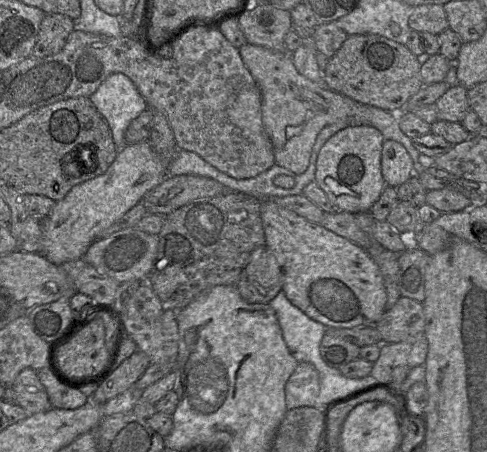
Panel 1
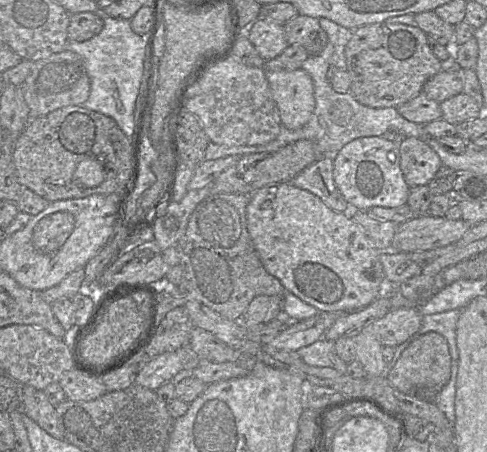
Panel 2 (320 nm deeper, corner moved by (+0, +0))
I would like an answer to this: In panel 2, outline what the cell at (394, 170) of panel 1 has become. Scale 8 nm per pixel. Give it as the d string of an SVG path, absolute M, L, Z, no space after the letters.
M401 139L399 151L400 169L410 188L428 185L442 166L439 156L425 139Z

